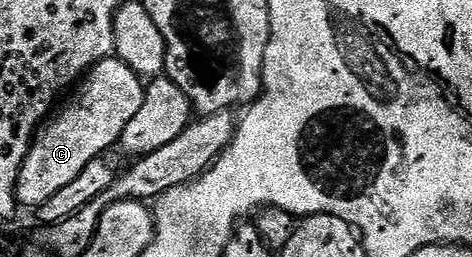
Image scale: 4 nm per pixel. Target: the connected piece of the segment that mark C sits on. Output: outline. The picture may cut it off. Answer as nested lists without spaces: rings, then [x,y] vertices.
[[[116,57],[102,59],[90,68],[74,93],[70,104],[62,112],[59,110],[34,136],[30,152],[26,154],[18,178],[18,202],[23,208],[36,209],[44,205],[48,197],[56,197],[64,185],[76,181],[88,161],[105,156],[106,150],[121,140],[128,121],[140,113],[140,105],[146,100],[143,80]]]

